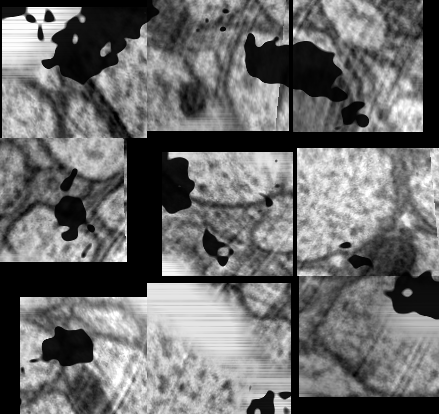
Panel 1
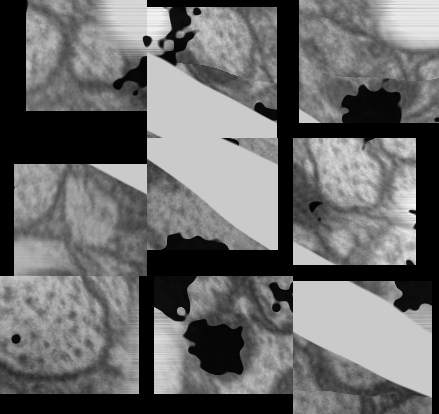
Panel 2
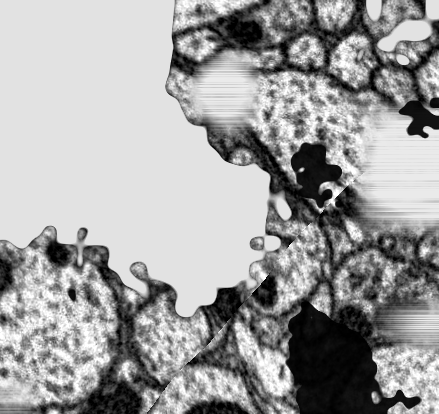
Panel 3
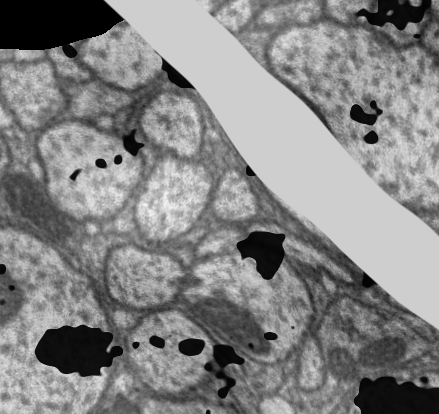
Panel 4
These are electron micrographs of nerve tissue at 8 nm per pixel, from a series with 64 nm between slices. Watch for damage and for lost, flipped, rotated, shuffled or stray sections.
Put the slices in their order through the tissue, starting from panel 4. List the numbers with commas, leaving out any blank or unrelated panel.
4, 3, 2, 1

